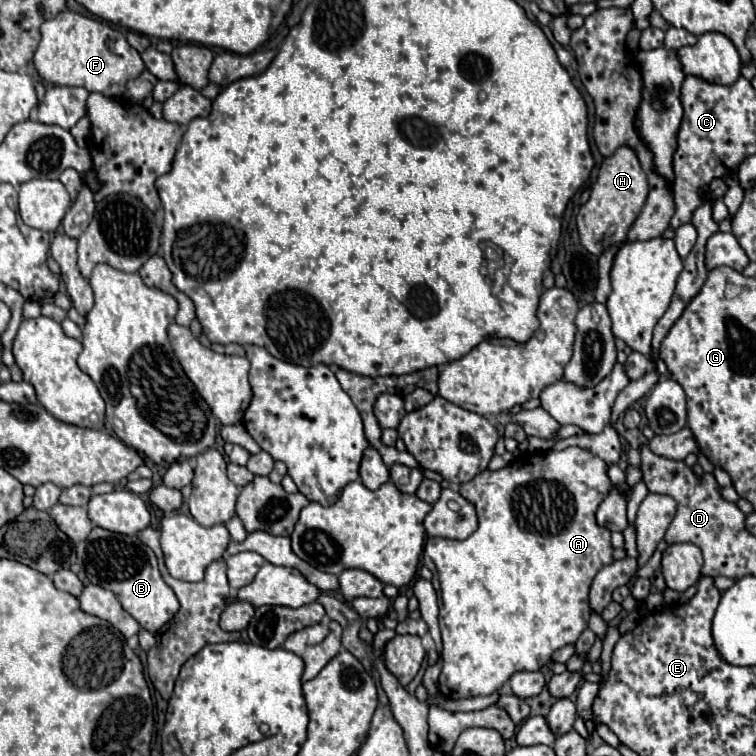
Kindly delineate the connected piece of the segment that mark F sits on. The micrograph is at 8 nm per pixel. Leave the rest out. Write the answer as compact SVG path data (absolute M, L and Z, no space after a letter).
M62 11L54 19L44 21L42 41L34 55L34 65L46 83L86 87L108 97L120 97L124 93L126 81L138 77L146 67L140 53L130 47L126 37L112 29L108 23L74 13Z

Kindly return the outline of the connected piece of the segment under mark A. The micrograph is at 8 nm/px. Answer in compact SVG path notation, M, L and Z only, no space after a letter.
M568 447L564 451L546 451L546 453L522 453L516 457L510 465L498 471L482 471L476 475L472 481L460 485L460 495L470 501L476 507L478 513L478 529L462 541L452 541L452 539L442 539L442 537L428 537L424 555L430 557L436 565L438 579L440 582L440 611L439 626L442 631L442 673L438 679L440 693L446 699L468 699L468 697L480 697L480 695L490 695L498 691L510 677L512 673L518 671L540 671L552 661L554 651L562 649L568 643L574 643L580 633L586 629L588 619L590 619L590 607L588 607L588 591L592 585L592 579L596 573L612 563L612 545L610 545L610 531L600 527L596 523L596 509L600 501L608 495L612 489L612 483L606 475L606 463L596 457L594 453L580 449L580 447Z

